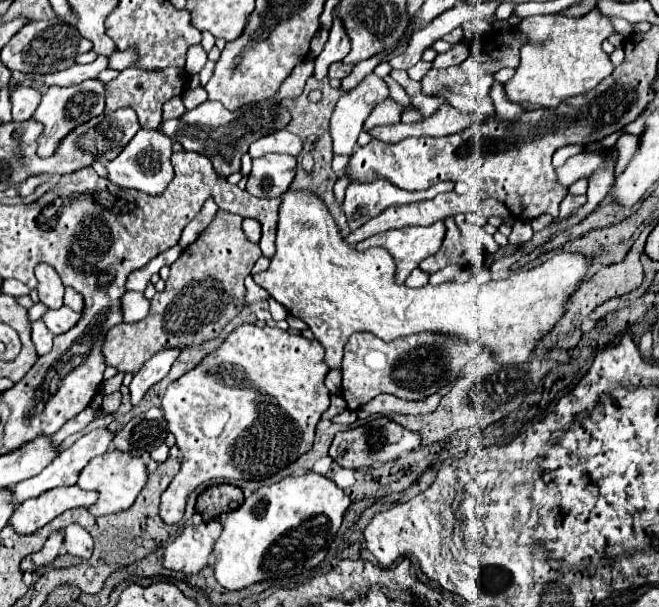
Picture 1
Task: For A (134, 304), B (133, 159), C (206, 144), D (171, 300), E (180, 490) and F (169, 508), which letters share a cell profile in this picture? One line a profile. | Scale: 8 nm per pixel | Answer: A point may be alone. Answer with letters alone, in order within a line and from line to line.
A
B
C
D
E F

